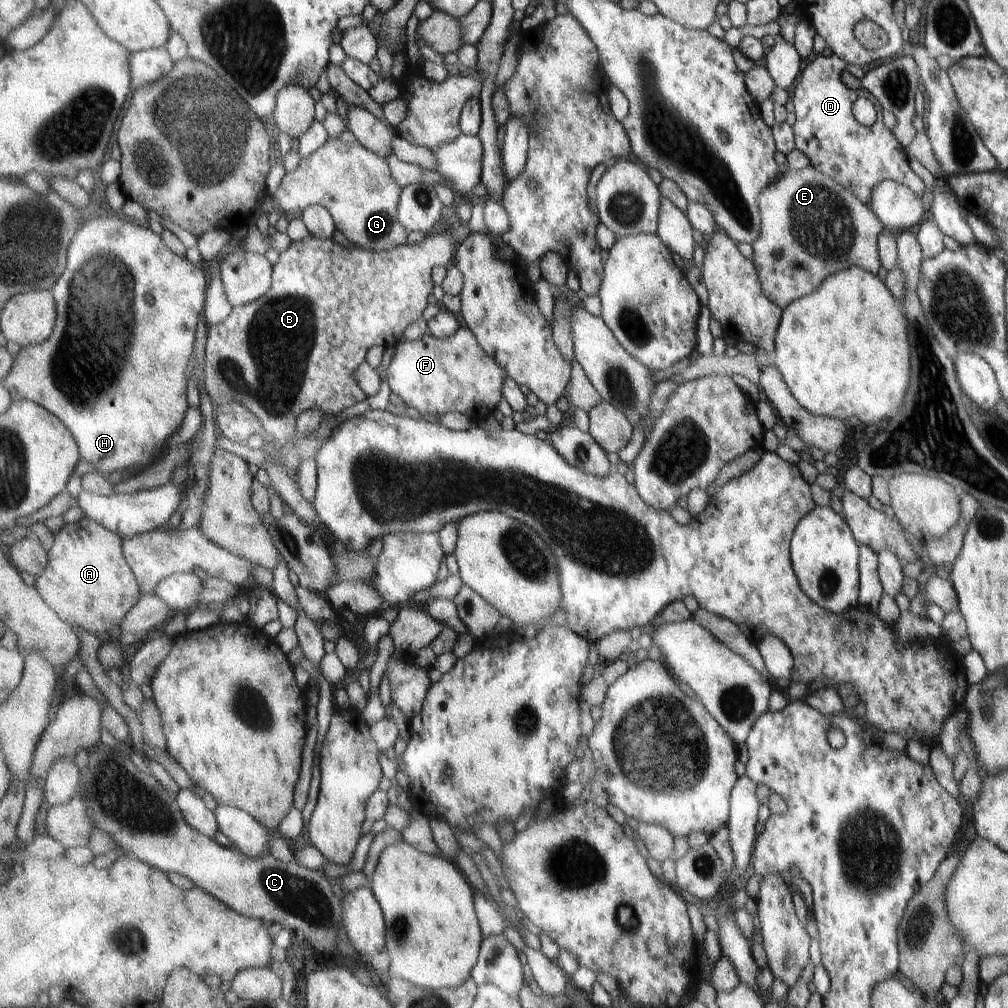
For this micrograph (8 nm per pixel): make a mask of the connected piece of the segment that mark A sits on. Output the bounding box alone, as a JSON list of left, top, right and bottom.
[33,516,143,637]

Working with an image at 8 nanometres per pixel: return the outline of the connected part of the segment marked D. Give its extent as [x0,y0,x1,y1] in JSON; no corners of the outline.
[790,54,925,203]

